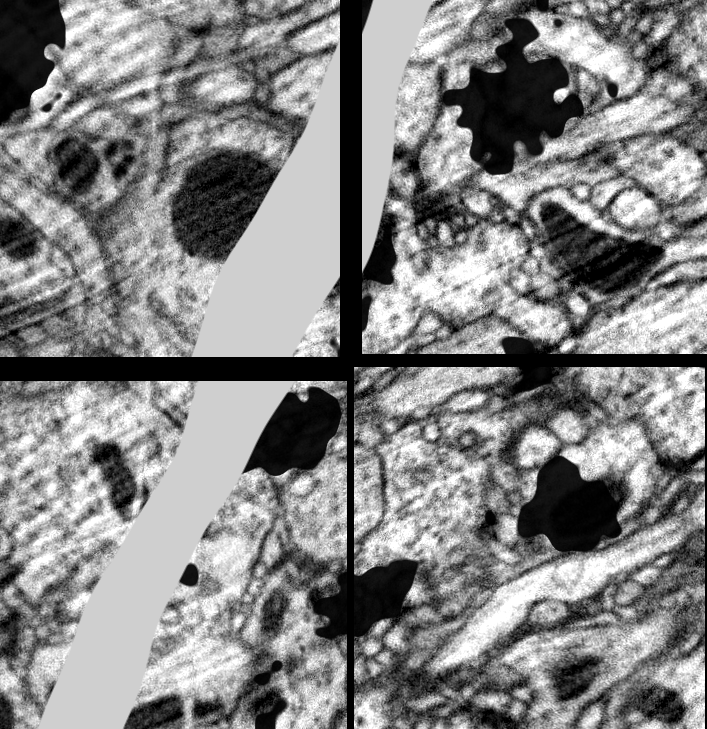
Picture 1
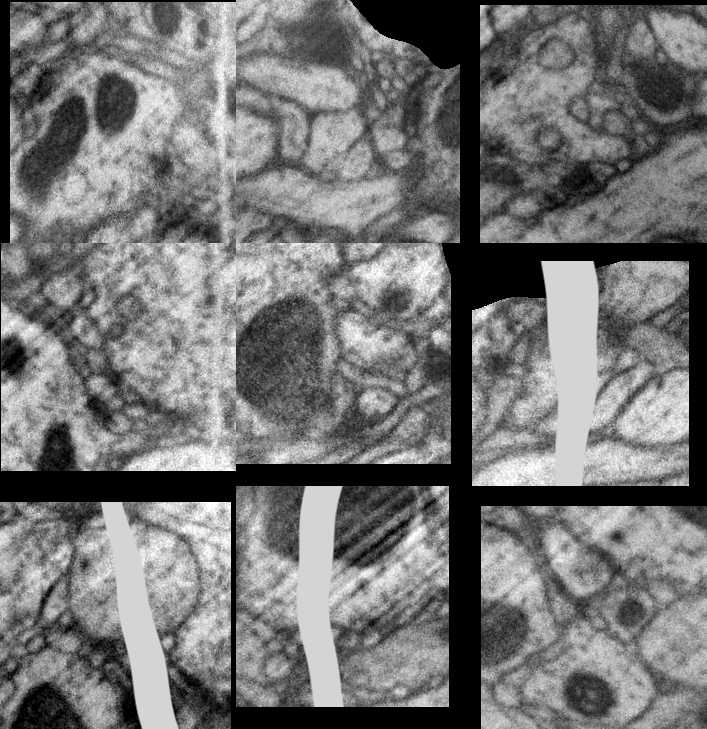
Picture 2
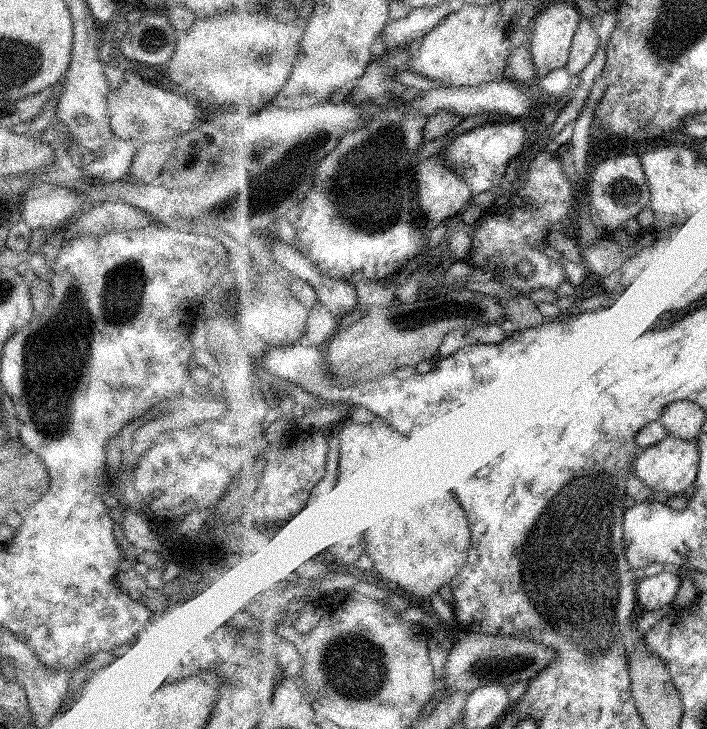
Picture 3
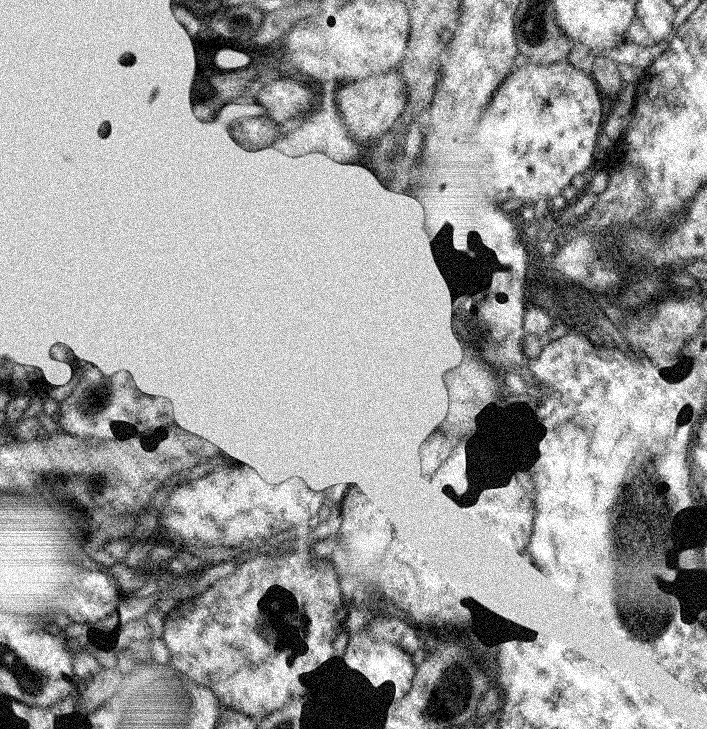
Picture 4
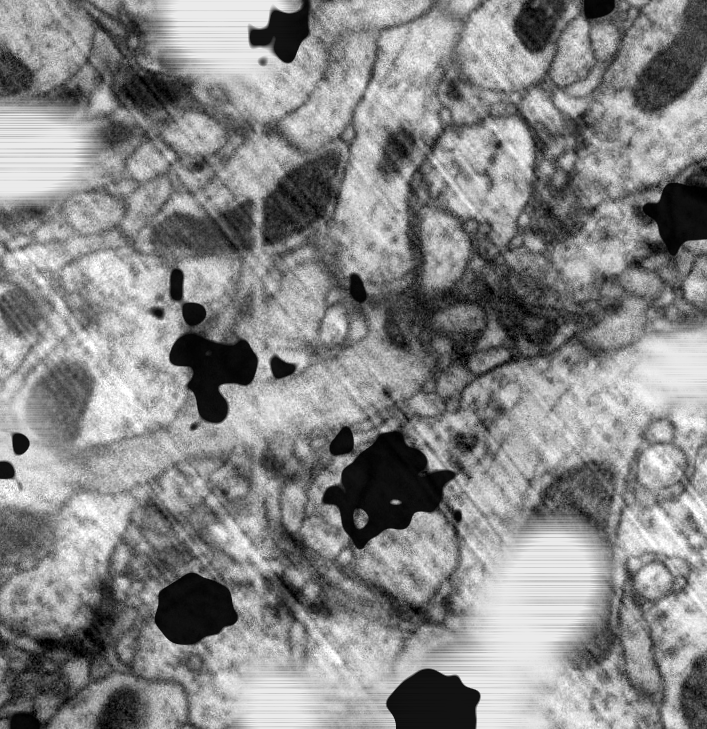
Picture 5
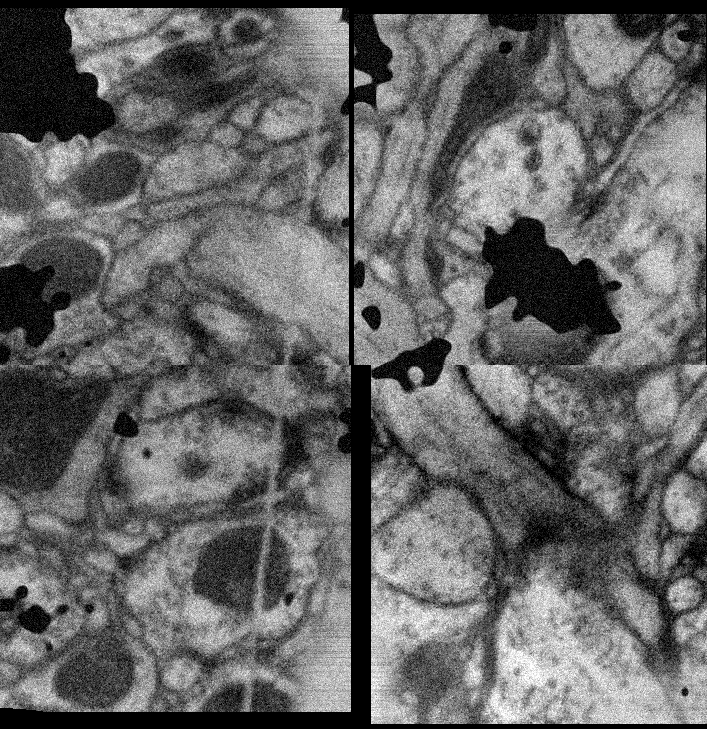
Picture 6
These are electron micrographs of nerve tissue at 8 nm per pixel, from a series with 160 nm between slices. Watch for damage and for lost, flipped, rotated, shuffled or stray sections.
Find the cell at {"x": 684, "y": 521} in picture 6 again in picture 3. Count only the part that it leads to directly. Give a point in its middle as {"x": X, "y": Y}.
{"x": 670, "y": 467}

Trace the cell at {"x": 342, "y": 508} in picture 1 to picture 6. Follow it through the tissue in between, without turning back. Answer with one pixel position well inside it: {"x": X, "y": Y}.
{"x": 443, "y": 551}

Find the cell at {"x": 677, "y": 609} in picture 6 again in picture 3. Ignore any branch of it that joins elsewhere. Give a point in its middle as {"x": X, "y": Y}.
{"x": 655, "y": 593}

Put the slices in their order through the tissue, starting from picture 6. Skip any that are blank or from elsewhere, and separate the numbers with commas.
6, 4, 5, 3, 2, 1

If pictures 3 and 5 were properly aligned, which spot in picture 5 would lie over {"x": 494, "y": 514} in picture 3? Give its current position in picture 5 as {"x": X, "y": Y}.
{"x": 479, "y": 495}

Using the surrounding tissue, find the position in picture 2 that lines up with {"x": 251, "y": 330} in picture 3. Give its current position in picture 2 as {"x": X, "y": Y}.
{"x": 231, "y": 175}

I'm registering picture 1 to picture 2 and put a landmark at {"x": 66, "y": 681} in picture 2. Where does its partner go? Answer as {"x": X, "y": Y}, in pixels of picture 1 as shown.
{"x": 283, "y": 623}

